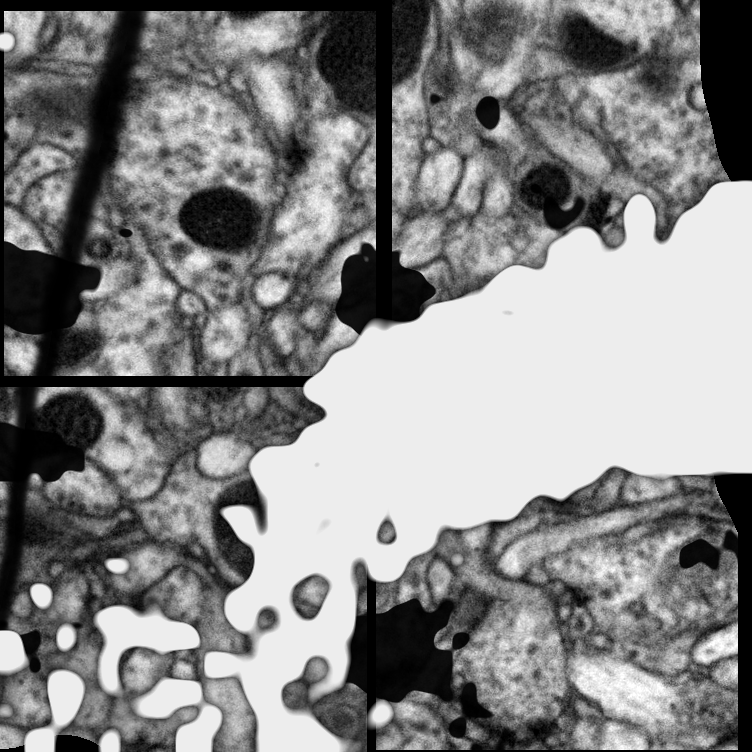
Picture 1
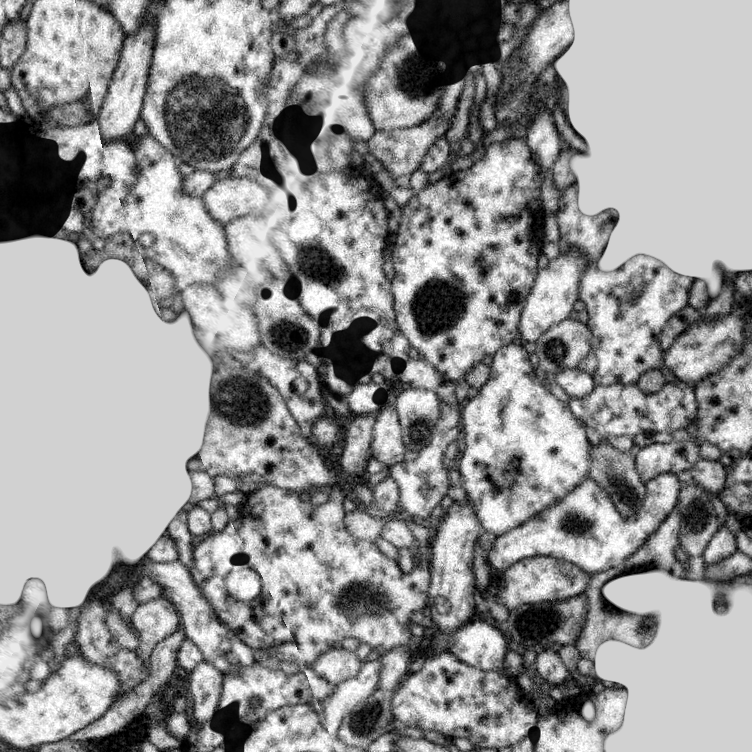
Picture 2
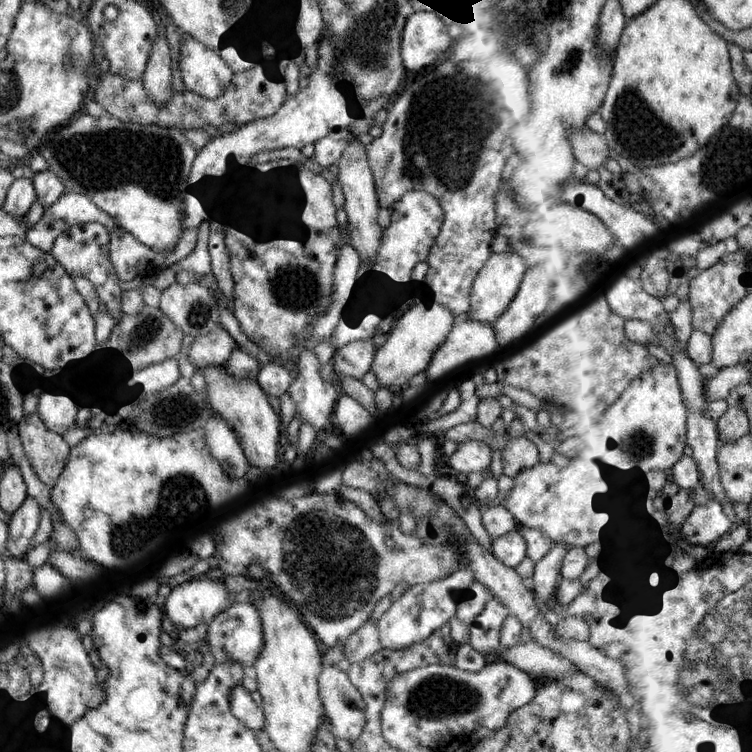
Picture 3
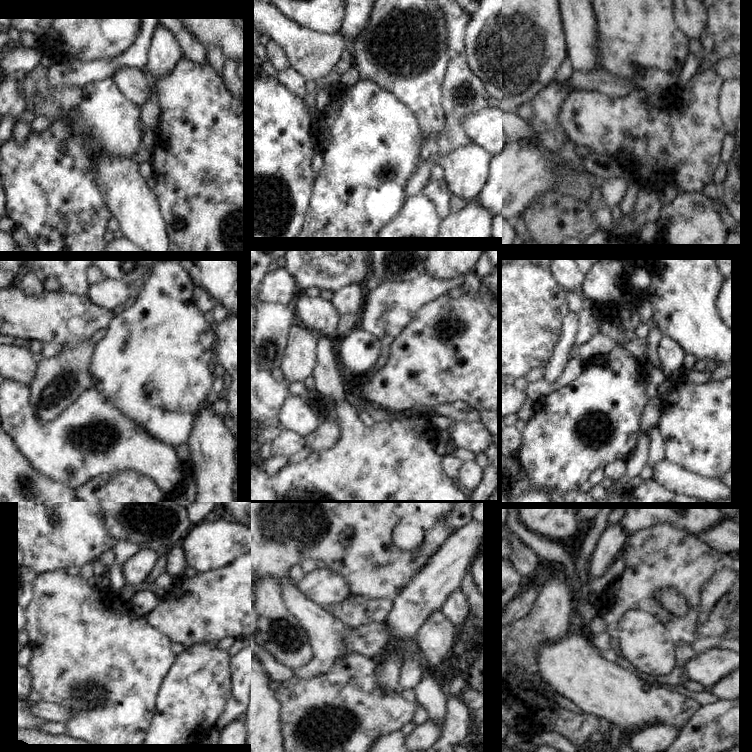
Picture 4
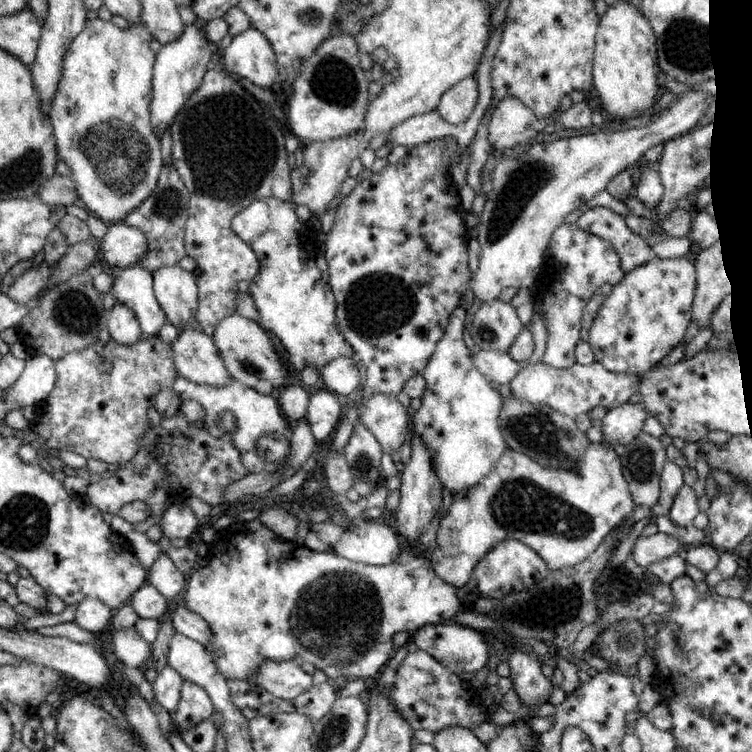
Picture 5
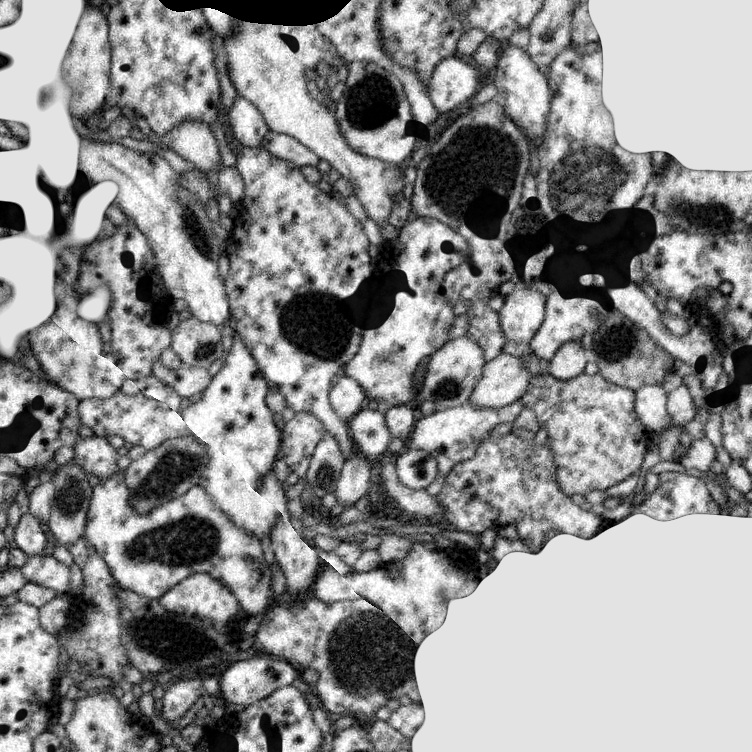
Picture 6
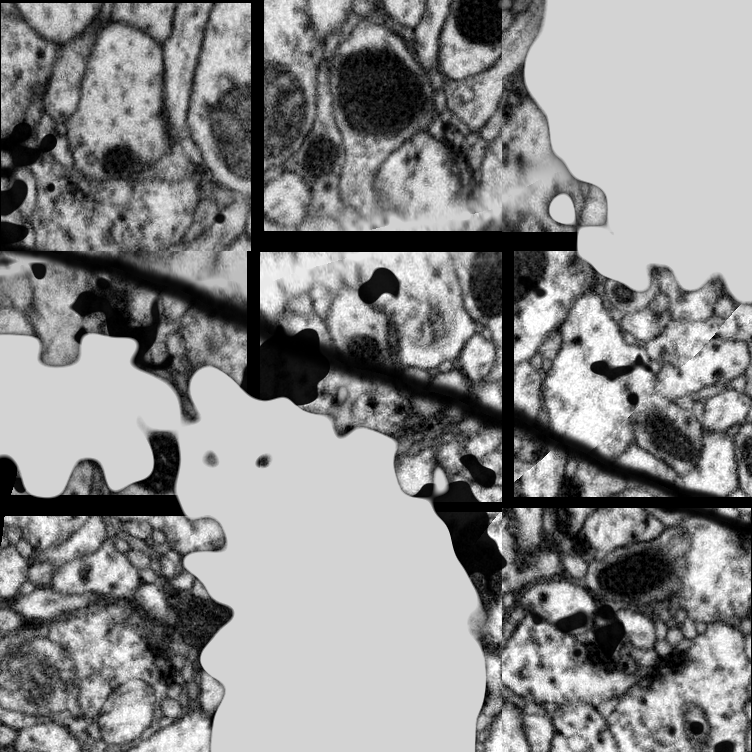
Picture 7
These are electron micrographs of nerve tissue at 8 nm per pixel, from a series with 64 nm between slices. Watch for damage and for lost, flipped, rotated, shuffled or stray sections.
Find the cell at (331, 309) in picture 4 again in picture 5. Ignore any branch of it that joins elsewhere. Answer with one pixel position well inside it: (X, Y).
(322, 413)

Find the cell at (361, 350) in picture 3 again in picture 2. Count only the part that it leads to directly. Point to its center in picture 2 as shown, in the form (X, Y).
(418, 374)

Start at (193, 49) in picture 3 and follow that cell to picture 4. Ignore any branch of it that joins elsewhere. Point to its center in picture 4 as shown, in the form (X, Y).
(165, 54)

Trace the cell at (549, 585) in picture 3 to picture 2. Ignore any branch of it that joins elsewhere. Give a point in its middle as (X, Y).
(157, 620)

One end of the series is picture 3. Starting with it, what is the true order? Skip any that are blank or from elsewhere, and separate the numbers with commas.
3, 1, 5, 6, 7, 4, 2

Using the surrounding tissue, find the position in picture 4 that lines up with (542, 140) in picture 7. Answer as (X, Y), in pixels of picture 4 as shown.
(213, 132)

